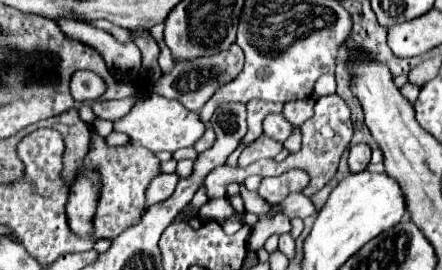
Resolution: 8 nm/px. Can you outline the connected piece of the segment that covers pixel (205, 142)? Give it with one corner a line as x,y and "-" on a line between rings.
208,126
206,132
204,132
204,136
194,144
194,150
196,150
196,152
204,152
204,150
208,150
212,144
214,144
214,130

